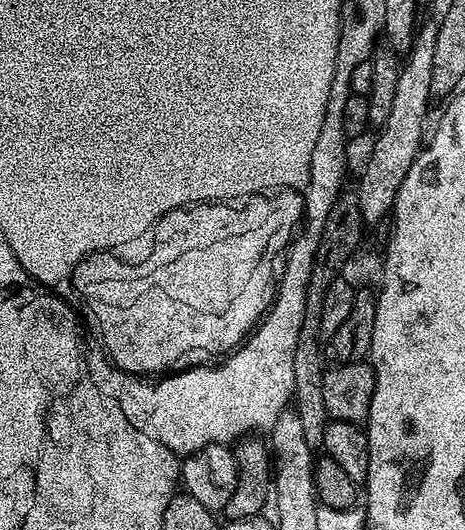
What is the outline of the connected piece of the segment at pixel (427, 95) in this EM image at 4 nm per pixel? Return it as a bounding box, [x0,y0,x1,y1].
[357,25,435,223]

